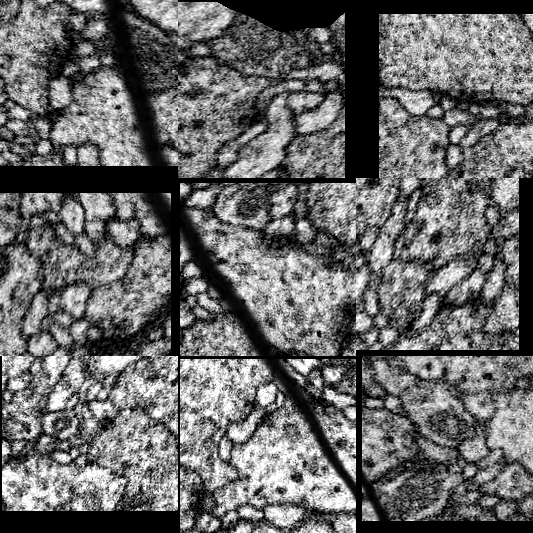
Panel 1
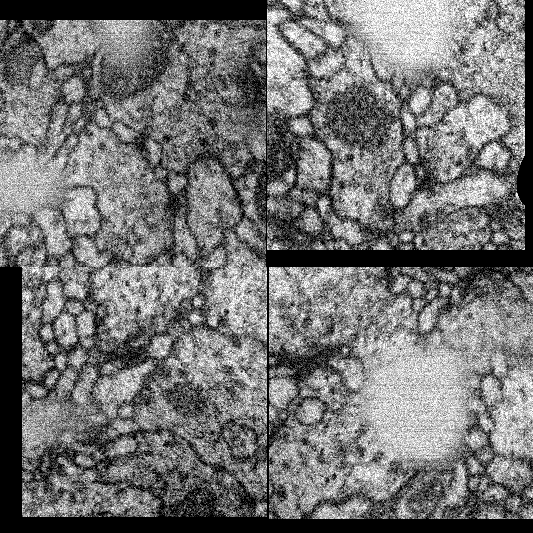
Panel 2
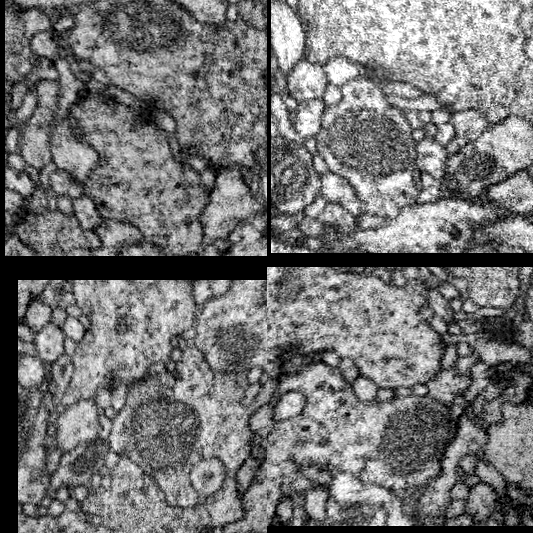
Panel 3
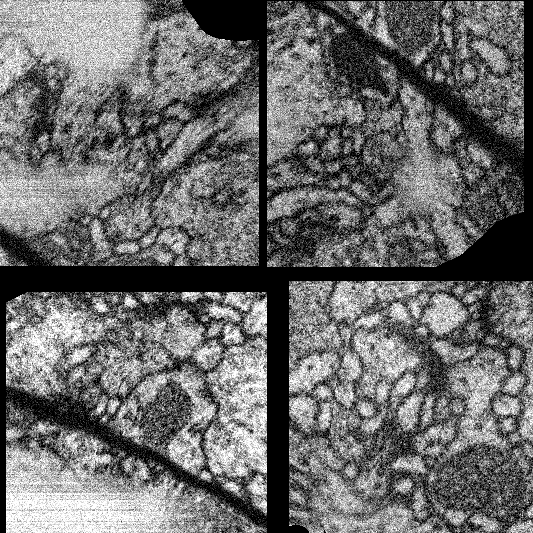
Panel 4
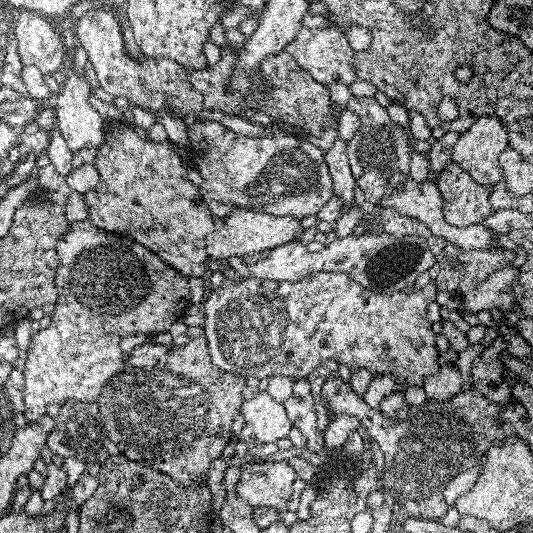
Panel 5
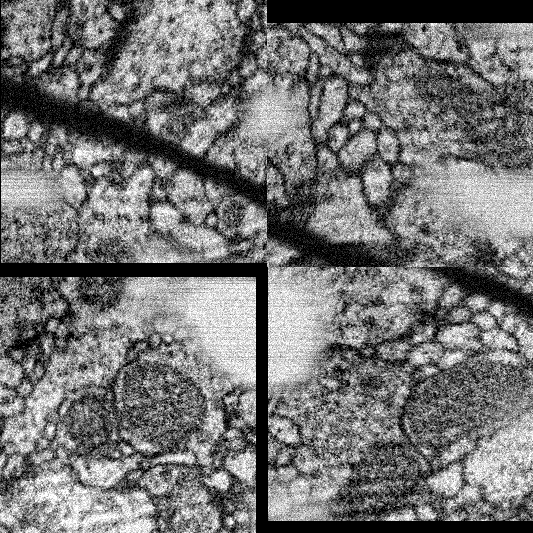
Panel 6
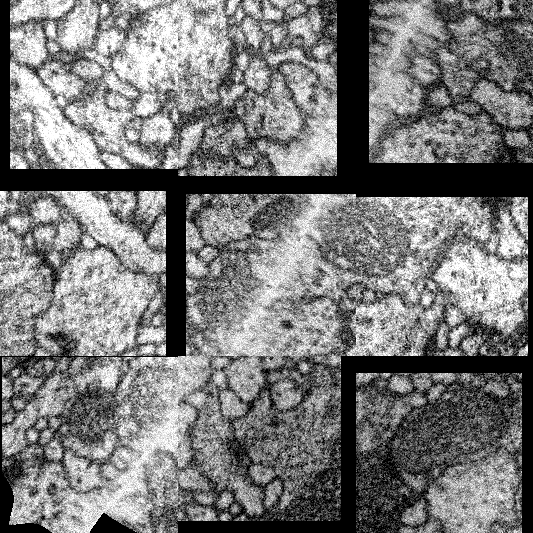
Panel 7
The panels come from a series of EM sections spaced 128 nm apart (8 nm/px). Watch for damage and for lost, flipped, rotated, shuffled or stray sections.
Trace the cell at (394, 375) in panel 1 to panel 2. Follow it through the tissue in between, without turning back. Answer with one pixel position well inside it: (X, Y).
(435, 339)

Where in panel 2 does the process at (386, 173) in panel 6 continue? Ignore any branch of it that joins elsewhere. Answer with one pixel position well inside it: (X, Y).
(404, 182)

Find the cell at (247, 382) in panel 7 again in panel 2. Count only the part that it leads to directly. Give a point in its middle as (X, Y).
(281, 390)

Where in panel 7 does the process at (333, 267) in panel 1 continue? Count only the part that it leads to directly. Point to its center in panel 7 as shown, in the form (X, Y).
(382, 339)

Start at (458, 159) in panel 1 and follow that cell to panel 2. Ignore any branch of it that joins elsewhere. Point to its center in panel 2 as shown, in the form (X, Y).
(409, 121)

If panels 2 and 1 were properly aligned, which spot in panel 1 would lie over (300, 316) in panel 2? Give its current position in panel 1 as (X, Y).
(273, 323)

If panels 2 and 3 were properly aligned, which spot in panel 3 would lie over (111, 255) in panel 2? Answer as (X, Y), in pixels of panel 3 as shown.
(114, 220)

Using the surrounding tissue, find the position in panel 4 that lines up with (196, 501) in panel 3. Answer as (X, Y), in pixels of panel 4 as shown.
(344, 316)

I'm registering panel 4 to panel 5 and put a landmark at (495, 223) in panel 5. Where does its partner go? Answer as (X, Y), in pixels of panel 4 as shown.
(438, 146)

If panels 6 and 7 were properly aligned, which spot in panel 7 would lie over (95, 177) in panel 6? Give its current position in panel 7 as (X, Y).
(74, 229)

